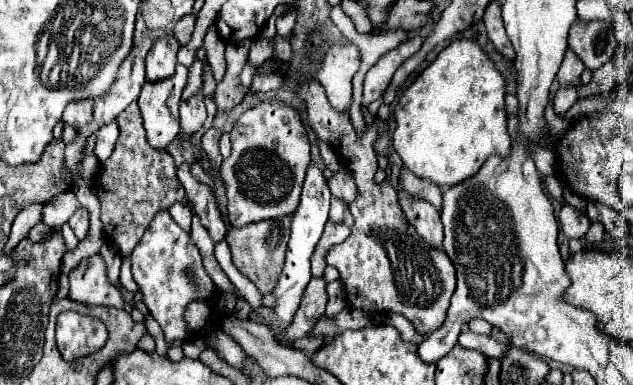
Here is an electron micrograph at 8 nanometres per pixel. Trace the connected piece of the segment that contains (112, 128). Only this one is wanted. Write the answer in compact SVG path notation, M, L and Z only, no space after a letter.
M111 121L109 125L101 127L97 133L97 143L95 143L95 157L105 163L109 153L115 149L115 141L119 137L119 125L117 121Z

